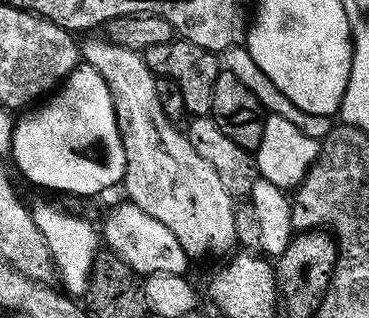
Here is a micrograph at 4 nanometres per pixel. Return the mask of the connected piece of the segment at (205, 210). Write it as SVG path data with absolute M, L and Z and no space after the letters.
M103 35L88 37L91 38L87 42L85 40L82 42L81 57L86 64L93 67L93 71L97 71L97 75L101 75L101 79L105 79L105 87L109 87L109 95L113 99L115 121L119 124L121 143L125 147L125 171L121 189L127 192L126 200L141 211L145 211L145 215L151 215L173 231L177 242L181 243L181 247L192 258L203 257L206 253L230 254L231 245L236 244L234 229L236 204L231 193L225 191L217 171L213 171L213 167L209 167L209 163L205 163L201 155L197 155L197 151L193 151L193 143L189 143L186 132L165 115L161 99L157 99L156 76L148 67L144 54L140 50L126 49L108 41Z

